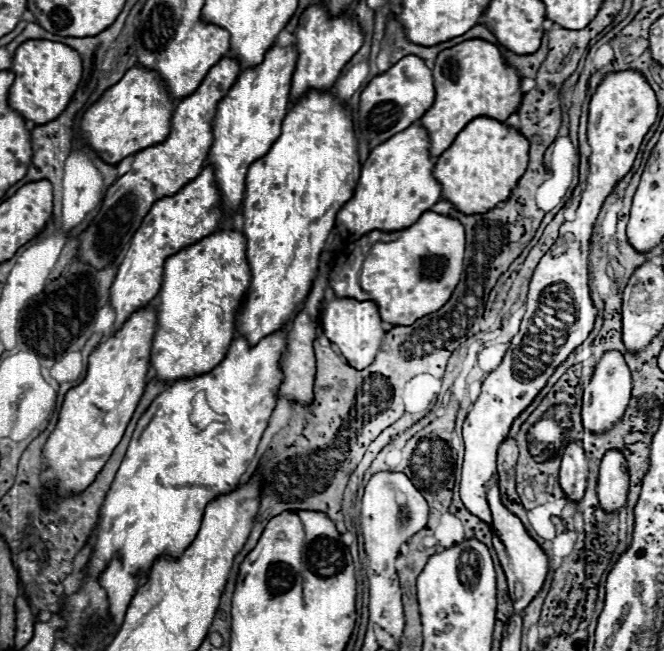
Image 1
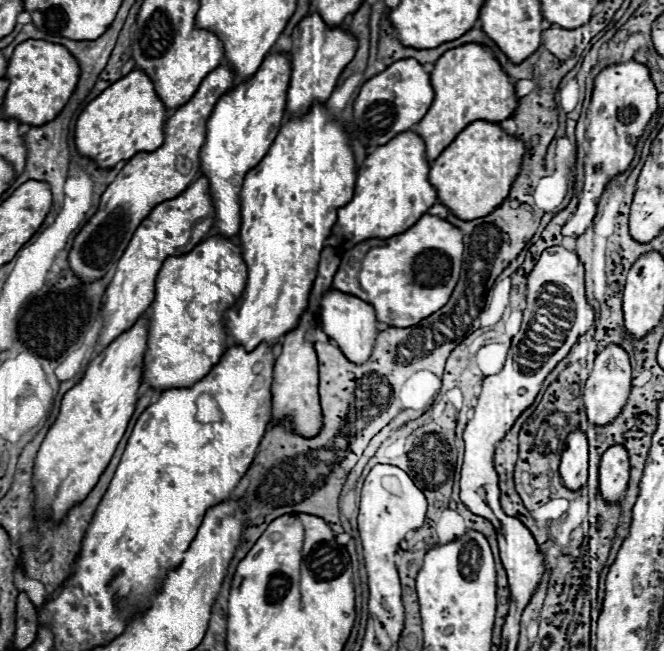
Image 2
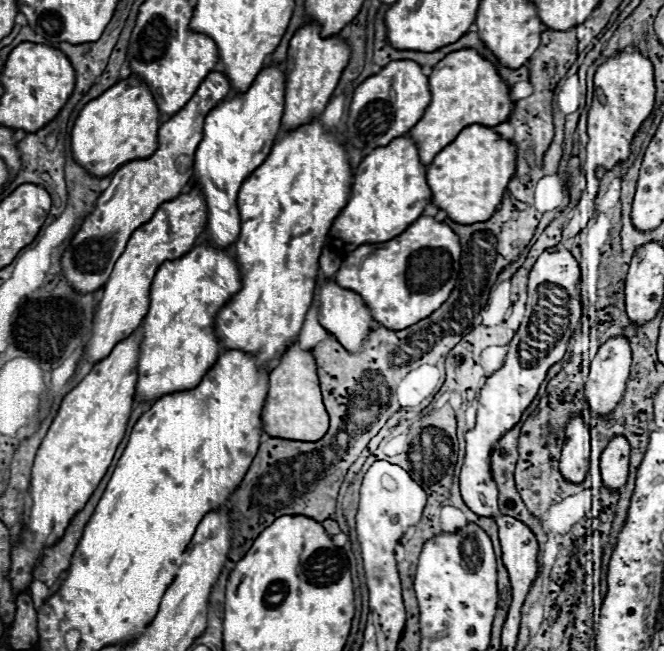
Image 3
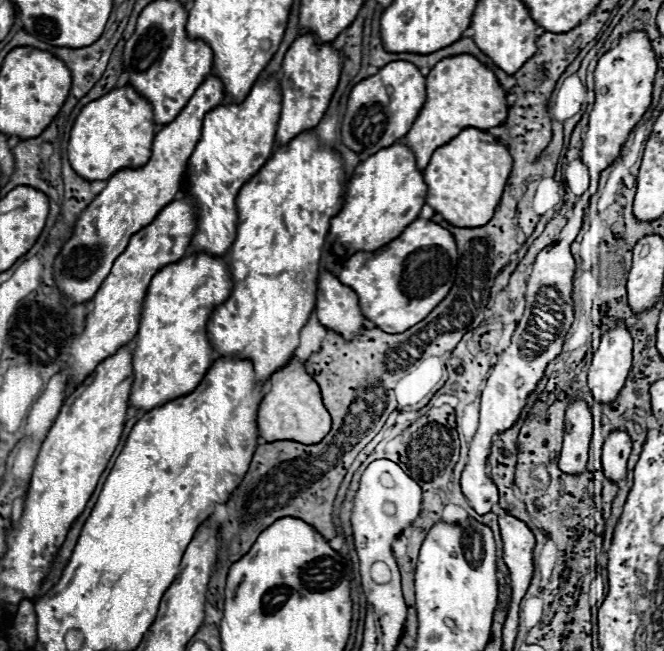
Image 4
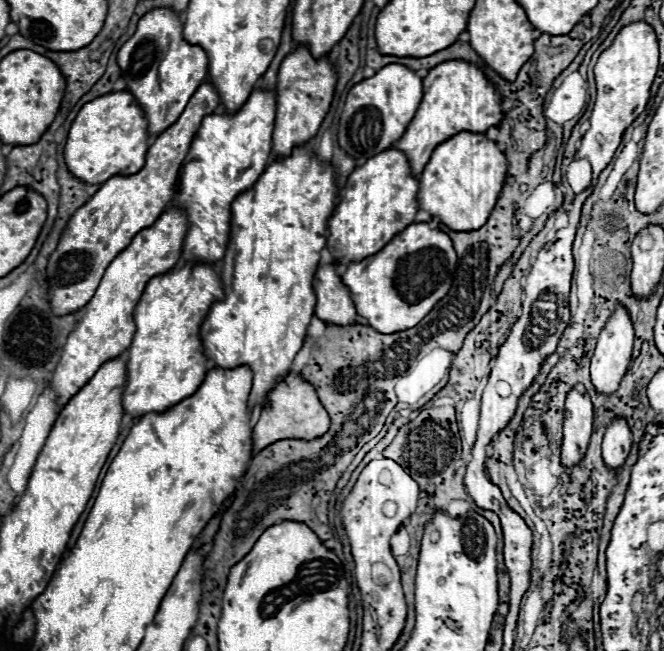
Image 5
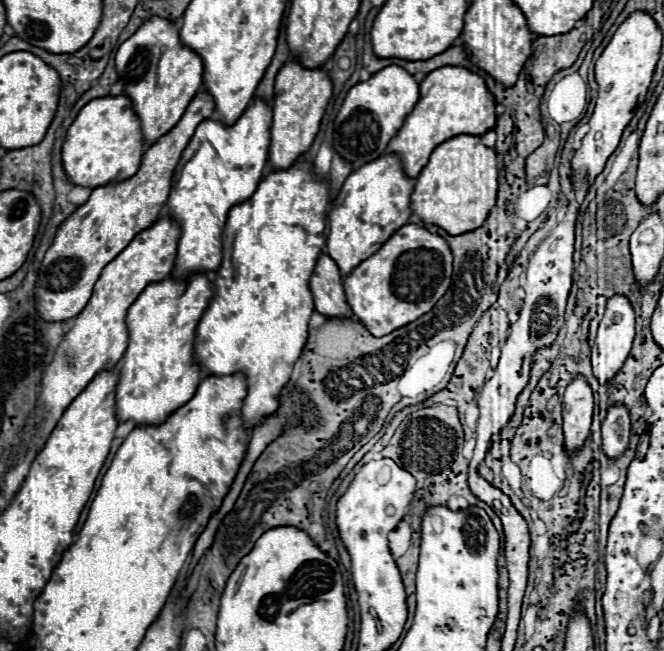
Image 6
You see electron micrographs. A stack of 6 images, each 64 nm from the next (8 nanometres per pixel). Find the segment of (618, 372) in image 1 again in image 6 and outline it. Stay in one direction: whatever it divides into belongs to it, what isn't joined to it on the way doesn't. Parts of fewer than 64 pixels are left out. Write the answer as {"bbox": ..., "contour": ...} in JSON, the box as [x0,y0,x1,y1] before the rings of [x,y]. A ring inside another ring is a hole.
{"bbox":[592,296,634,384],"contour":[[[612,296],[608,300],[604,318],[602,318],[598,334],[596,334],[596,342],[592,346],[592,372],[600,384],[614,382],[618,370],[624,366],[624,362],[630,354],[632,340],[634,340],[634,310],[632,310],[628,298]]]}

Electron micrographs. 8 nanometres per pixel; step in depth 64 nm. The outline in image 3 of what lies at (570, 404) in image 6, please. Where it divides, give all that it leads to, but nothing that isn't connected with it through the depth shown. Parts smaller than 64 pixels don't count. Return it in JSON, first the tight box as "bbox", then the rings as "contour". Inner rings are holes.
{"bbox":[560,416,590,484],"contour":[[[582,416],[570,418],[566,426],[566,444],[562,448],[560,472],[572,482],[580,484],[588,476],[588,458],[590,458],[590,428]]]}

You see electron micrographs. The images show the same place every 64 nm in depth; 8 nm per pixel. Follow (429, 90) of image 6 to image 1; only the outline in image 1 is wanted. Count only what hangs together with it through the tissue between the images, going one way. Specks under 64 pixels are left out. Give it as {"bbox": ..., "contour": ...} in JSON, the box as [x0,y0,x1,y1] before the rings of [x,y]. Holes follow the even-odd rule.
{"bbox":[418,38,524,156],"contour":[[[474,38],[442,50],[434,66],[436,100],[430,110],[418,120],[430,134],[430,154],[440,156],[454,142],[458,132],[478,116],[490,116],[504,122],[512,112],[518,110],[522,102],[524,92],[520,88],[520,82],[522,78],[518,70],[506,64],[496,44]]]}

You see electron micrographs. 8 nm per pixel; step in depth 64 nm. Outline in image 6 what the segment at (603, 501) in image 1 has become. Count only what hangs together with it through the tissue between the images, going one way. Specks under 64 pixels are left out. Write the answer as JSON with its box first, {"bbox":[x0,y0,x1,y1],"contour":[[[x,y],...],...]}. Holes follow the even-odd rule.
{"bbox":[602,404,630,458],"contour":[[[622,404],[608,410],[602,424],[602,450],[608,458],[618,458],[626,452],[630,442],[630,416]]]}

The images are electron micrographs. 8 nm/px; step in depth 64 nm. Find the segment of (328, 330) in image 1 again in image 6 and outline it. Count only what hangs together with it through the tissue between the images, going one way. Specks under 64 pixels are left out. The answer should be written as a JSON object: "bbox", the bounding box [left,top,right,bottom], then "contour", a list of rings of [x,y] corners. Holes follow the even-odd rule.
{"bbox":[310,254,352,320],"contour":[[[324,254],[318,258],[318,264],[310,278],[310,290],[314,294],[314,306],[318,314],[326,318],[342,318],[342,320],[350,316],[352,310],[346,302],[342,276],[332,258]]]}

